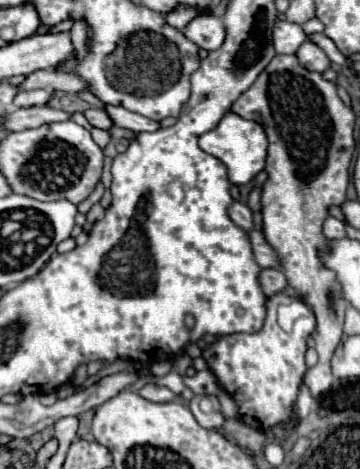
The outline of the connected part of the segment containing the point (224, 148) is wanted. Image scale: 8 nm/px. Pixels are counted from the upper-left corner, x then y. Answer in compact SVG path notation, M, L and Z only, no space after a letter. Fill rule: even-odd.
M227 112L223 116L223 120L209 132L205 132L199 138L199 146L203 152L219 158L229 172L229 182L235 186L241 184L249 184L253 182L253 178L263 170L265 166L265 156L267 156L267 136L261 124L251 122L251 120L243 120L241 116Z

